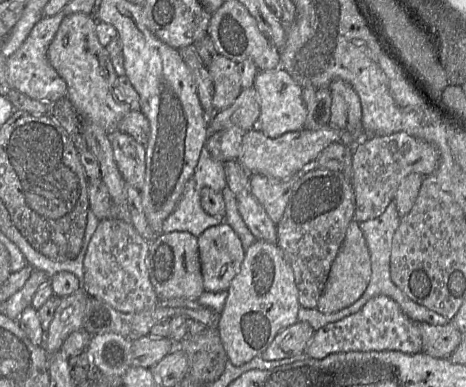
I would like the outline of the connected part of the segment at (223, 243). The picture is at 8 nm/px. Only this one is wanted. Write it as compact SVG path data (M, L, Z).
M226 222L207 228L198 236L204 289L227 291L245 257L242 241Z

